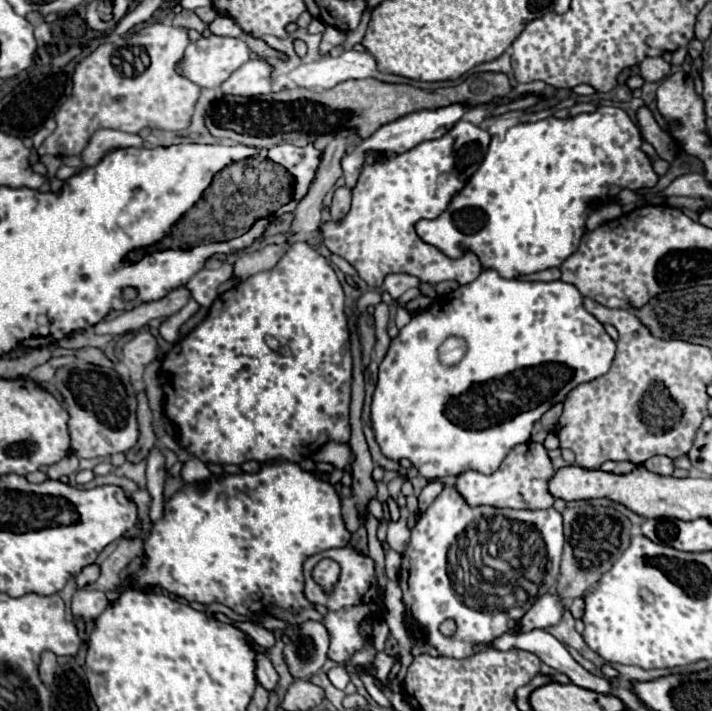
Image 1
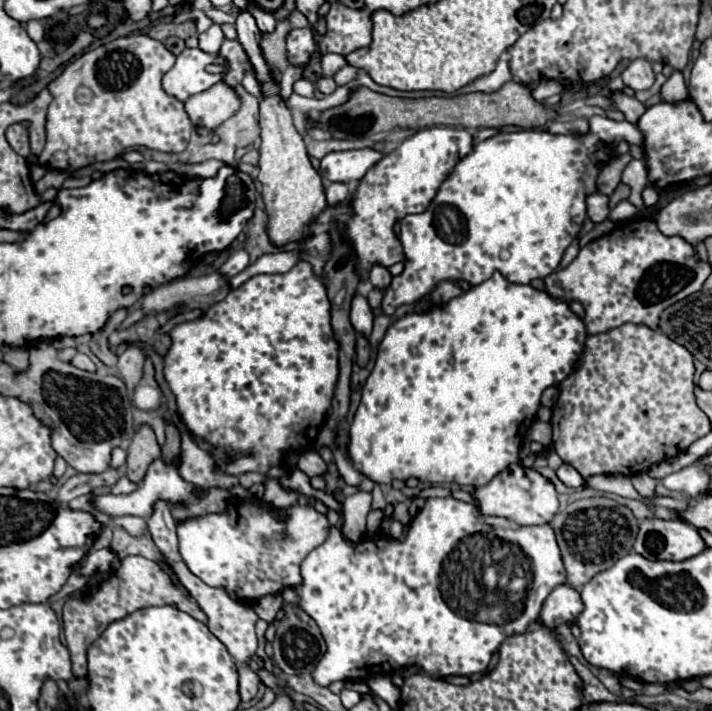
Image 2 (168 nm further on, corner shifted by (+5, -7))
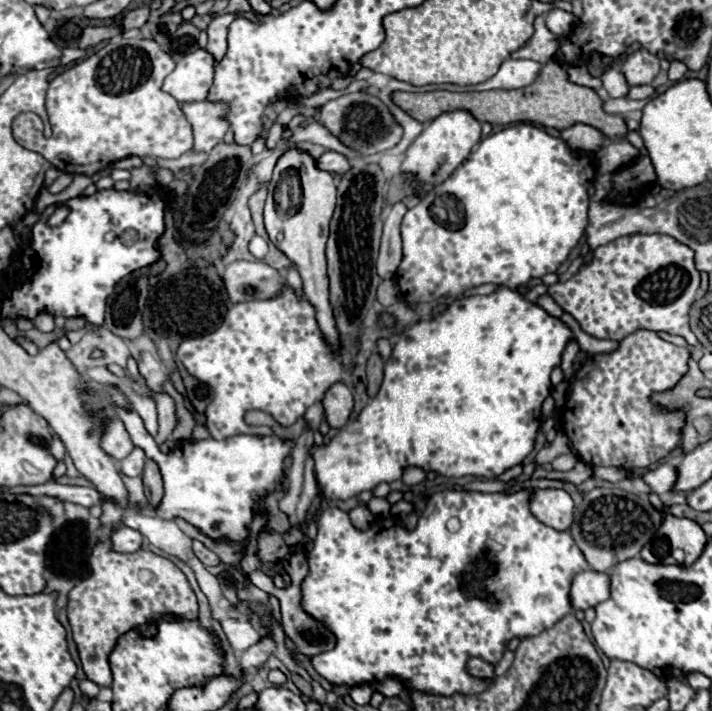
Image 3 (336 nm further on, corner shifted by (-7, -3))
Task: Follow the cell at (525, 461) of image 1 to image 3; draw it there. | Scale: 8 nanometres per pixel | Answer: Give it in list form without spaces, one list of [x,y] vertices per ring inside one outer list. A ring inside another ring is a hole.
[[[534,489],[528,497],[530,513],[544,525],[566,531],[572,523],[574,501],[564,489]]]

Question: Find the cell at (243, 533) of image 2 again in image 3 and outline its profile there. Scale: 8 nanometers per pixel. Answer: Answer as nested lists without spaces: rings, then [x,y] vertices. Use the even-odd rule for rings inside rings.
[[[194,541],[192,543],[192,549],[194,549],[194,553],[196,553],[196,557],[206,565],[206,567],[214,567],[214,565],[220,565],[220,557],[214,553],[214,551],[210,551],[204,543],[200,543],[200,541]]]

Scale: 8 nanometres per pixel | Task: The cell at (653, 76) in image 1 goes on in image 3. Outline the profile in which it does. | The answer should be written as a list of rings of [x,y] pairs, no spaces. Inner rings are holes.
[[[638,49],[636,53],[628,55],[622,63],[622,73],[628,85],[650,85],[652,79],[660,71],[660,59],[646,49]]]

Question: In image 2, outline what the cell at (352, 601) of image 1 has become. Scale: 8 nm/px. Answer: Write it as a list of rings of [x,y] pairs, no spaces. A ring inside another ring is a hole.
[[[446,497],[446,499],[426,499],[426,505],[410,521],[410,527],[406,531],[406,539],[404,541],[388,539],[384,535],[376,535],[372,539],[370,537],[364,537],[360,543],[350,543],[348,539],[344,539],[344,535],[340,533],[340,527],[338,525],[330,525],[328,527],[326,541],[322,545],[318,545],[316,549],[312,549],[306,555],[306,559],[302,561],[302,585],[298,587],[300,607],[302,607],[302,611],[306,611],[318,623],[318,627],[322,627],[322,635],[324,635],[324,641],[326,641],[326,647],[328,647],[326,653],[324,653],[324,657],[318,661],[316,669],[312,671],[312,679],[318,685],[328,687],[334,681],[346,681],[346,679],[348,681],[366,681],[368,677],[374,675],[374,669],[376,669],[376,673],[388,675],[390,669],[402,669],[402,667],[412,667],[412,665],[414,667],[420,667],[420,671],[426,673],[432,679],[444,679],[444,677],[452,677],[452,675],[474,675],[474,673],[482,673],[482,671],[486,671],[492,653],[500,647],[500,643],[506,637],[516,635],[516,633],[524,633],[530,623],[540,621],[540,609],[542,609],[544,599],[550,595],[550,591],[554,587],[558,587],[562,583],[566,583],[564,563],[562,563],[560,549],[558,549],[558,543],[556,543],[556,537],[554,537],[554,531],[552,531],[550,525],[522,527],[522,525],[518,525],[518,523],[514,523],[510,519],[488,517],[474,503],[464,503],[464,501],[458,501],[454,497]],[[484,533],[492,533],[492,543],[496,541],[498,543],[496,549],[502,549],[502,555],[504,555],[504,559],[502,557],[498,559],[500,565],[496,565],[500,569],[500,573],[502,573],[496,581],[486,581],[482,577],[482,567],[476,565],[476,561],[478,563],[482,561],[482,559],[476,559],[476,557],[484,557],[482,555],[484,553]],[[500,591],[510,591],[510,611],[508,611],[508,615],[502,615],[502,609],[498,611],[498,605],[502,603],[498,599],[498,593]]]

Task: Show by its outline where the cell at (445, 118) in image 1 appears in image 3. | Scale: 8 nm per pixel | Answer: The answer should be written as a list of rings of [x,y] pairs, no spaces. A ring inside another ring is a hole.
[[[328,151],[318,159],[318,167],[330,173],[346,173],[350,169],[350,161],[336,151]]]

